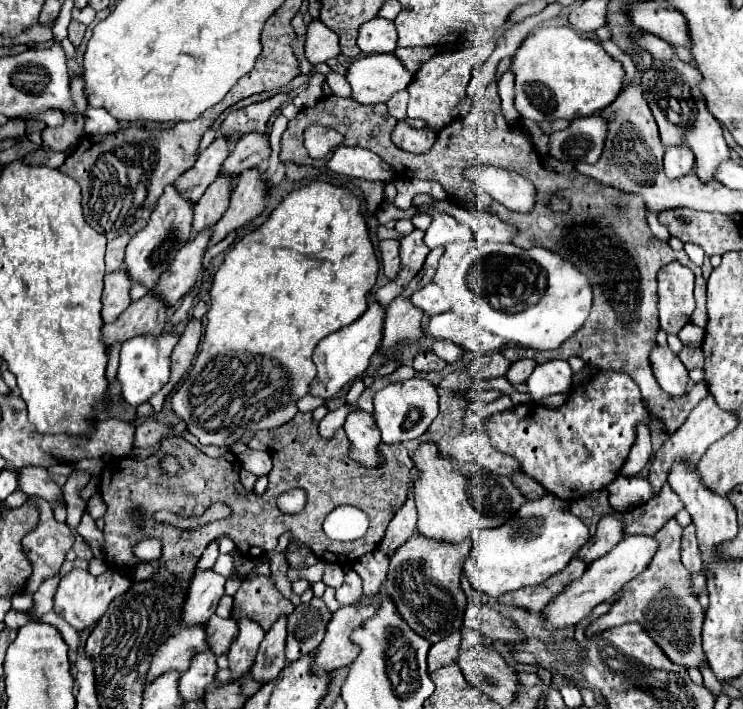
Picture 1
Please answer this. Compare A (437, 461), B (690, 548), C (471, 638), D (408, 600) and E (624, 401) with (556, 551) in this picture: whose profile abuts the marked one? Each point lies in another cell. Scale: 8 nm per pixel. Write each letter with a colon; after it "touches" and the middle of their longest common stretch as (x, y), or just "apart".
A: touches (503, 523)
B: apart
C: apart
D: touches (463, 561)
E: touches (558, 497)

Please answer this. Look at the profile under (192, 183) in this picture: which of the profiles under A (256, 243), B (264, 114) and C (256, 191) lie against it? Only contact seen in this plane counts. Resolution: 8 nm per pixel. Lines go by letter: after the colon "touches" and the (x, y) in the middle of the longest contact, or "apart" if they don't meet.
A: apart
B: touches (227, 137)
C: apart

